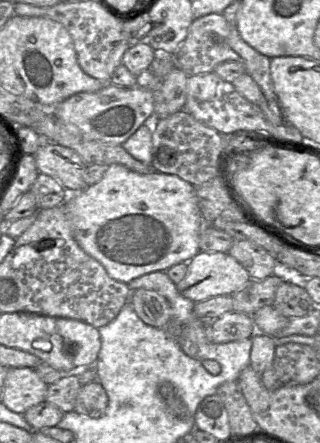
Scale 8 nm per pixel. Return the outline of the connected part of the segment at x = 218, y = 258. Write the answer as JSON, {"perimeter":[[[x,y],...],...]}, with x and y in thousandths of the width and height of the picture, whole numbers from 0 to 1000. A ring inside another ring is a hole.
{"perimeter":[[[622,567],[584,596],[578,625],[550,643],[606,682],[725,666],[781,632],[775,612],[716,569]]]}

